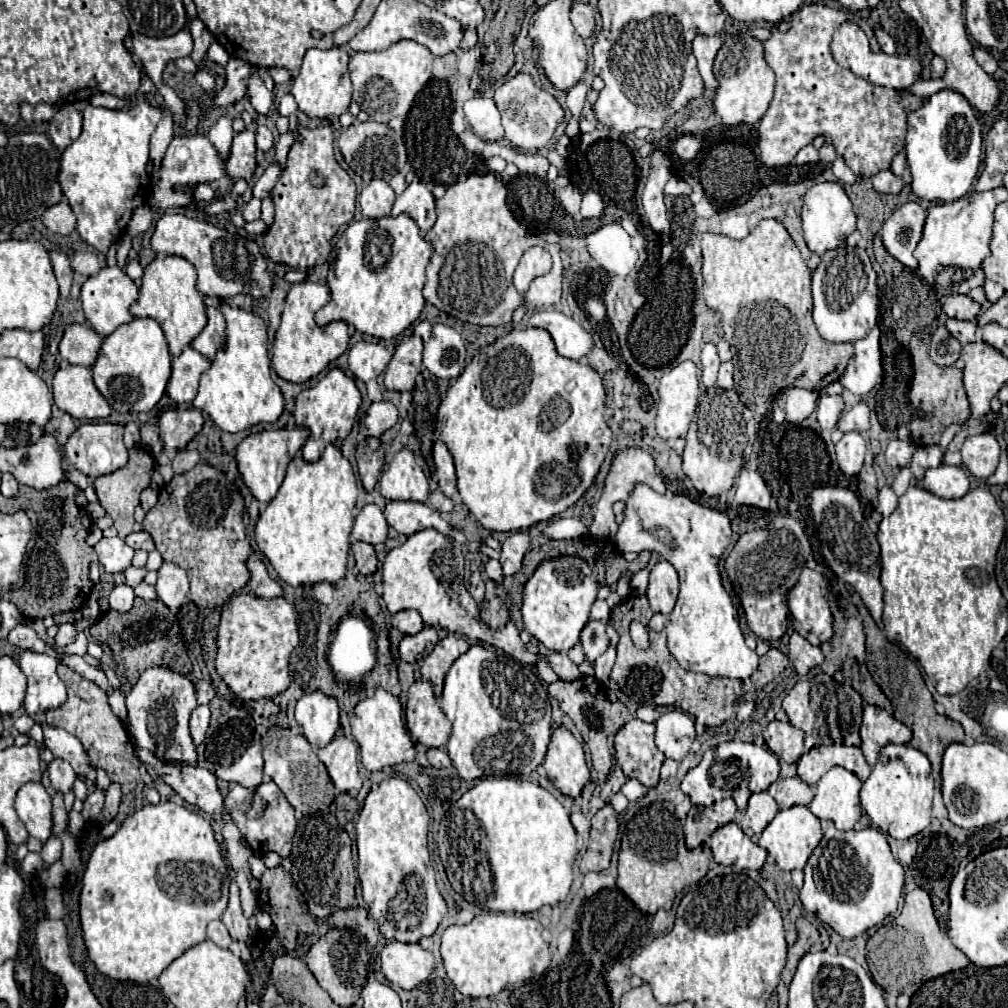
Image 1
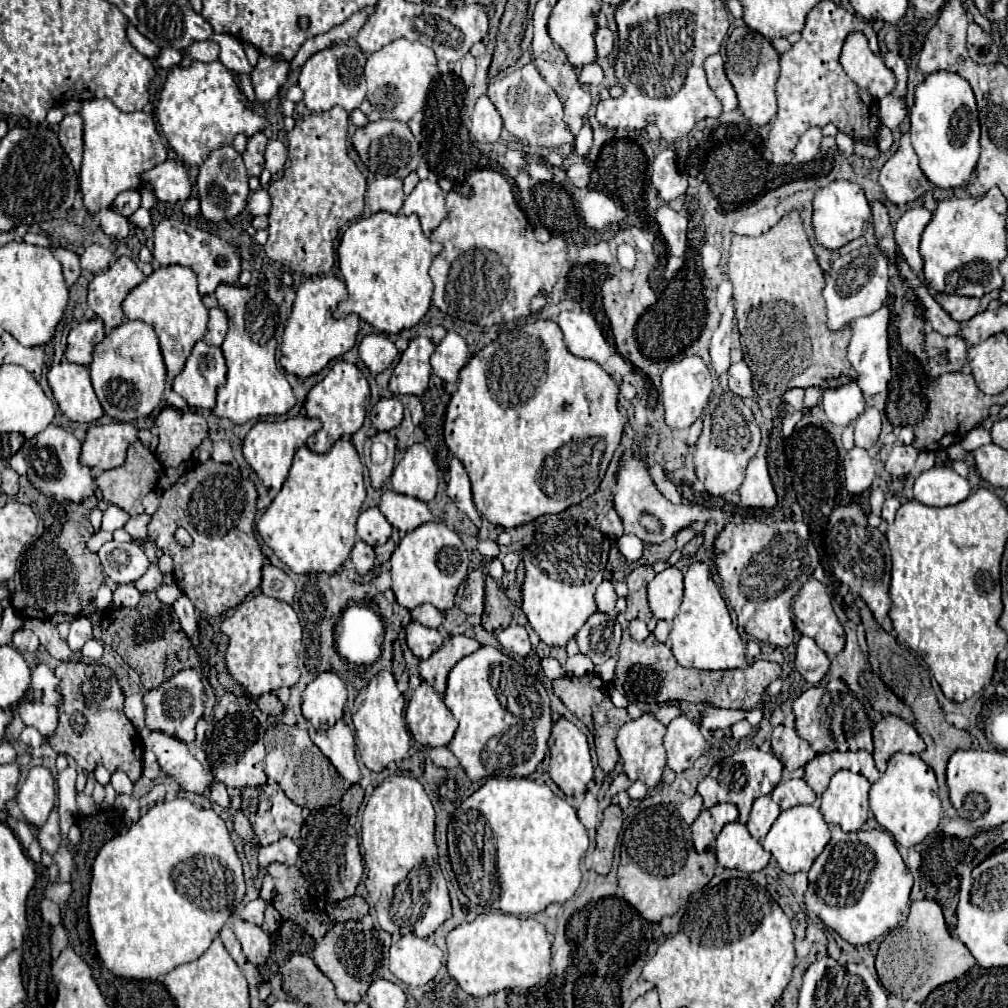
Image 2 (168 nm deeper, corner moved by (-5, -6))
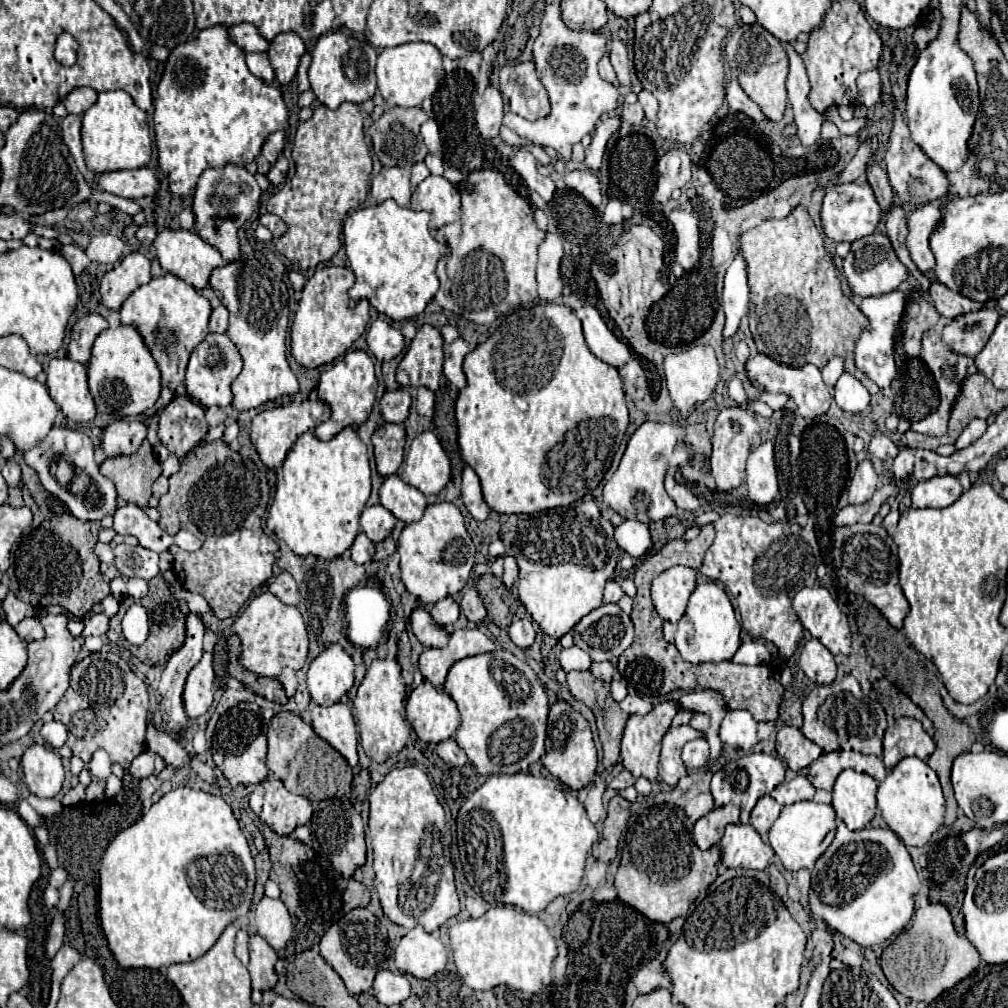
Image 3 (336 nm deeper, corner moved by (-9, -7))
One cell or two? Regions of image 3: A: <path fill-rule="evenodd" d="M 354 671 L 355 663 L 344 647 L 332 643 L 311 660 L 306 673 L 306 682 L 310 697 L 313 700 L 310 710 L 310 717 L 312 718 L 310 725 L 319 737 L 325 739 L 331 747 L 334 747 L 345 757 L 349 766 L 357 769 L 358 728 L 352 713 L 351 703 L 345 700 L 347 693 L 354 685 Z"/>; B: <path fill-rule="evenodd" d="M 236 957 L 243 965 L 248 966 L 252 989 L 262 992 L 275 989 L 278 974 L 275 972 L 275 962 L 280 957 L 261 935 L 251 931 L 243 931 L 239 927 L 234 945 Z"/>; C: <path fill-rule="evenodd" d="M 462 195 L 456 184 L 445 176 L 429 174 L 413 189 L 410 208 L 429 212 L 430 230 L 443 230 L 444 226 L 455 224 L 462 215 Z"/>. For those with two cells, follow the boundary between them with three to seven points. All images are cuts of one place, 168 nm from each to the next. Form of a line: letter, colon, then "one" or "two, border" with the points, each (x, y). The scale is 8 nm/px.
A: two, border (344, 700), (337, 700), (325, 705), (313, 701)
B: two, border (251, 933), (248, 940), (248, 965)
C: one

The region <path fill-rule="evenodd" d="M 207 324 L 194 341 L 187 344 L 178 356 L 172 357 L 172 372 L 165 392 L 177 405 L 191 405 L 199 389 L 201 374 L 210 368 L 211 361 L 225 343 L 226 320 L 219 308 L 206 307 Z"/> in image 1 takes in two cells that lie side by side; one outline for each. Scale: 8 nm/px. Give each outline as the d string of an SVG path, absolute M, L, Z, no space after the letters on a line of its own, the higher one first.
M206 307L207 324L202 332L191 342L195 351L214 361L218 350L222 349L225 343L226 320L219 308Z
M187 344L178 356L172 357L172 372L165 392L177 405L191 405L199 389L201 374L211 361Z

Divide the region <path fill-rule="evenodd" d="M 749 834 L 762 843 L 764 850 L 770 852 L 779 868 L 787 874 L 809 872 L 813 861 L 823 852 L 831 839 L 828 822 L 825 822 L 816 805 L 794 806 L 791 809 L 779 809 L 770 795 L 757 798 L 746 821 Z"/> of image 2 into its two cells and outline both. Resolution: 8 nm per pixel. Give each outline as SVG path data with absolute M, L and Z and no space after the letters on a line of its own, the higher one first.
M770 795L757 798L746 821L747 831L755 840L763 843L765 835L769 833L771 826L781 812L779 805L772 800Z
M816 805L794 806L791 809L782 810L769 833L765 835L762 846L770 852L779 868L787 874L809 872L813 861L823 852L831 839L828 822L825 822Z

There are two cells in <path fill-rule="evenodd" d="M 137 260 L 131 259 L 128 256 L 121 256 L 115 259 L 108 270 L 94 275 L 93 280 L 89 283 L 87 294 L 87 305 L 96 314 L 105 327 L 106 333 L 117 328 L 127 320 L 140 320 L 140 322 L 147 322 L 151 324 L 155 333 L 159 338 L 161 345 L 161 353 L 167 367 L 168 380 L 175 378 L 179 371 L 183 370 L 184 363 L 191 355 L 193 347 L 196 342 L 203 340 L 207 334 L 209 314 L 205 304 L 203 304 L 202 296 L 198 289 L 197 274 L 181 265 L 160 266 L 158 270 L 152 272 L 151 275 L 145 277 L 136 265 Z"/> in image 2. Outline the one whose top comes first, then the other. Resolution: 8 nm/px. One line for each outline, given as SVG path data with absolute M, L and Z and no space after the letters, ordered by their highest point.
M121 256L108 270L94 275L89 283L87 305L103 322L106 333L123 324L123 300L146 279L136 263L135 258Z
M181 265L160 266L133 288L123 300L123 313L127 320L140 320L151 324L159 338L161 353L167 367L168 380L183 370L196 342L207 334L209 314L198 289L197 274Z

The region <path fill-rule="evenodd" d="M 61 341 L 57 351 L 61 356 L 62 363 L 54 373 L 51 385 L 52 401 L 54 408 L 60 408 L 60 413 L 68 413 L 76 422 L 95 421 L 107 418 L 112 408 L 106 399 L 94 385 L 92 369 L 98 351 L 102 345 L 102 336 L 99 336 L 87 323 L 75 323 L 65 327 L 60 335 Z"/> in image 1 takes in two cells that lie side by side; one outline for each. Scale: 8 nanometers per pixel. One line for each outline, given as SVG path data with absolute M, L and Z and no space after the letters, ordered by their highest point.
M87 323L70 324L65 327L60 339L56 349L62 362L87 367L94 365L103 341L102 336Z
M62 362L54 373L51 392L54 408L60 408L60 413L68 413L76 422L102 420L112 412L110 404L94 385L91 367Z

